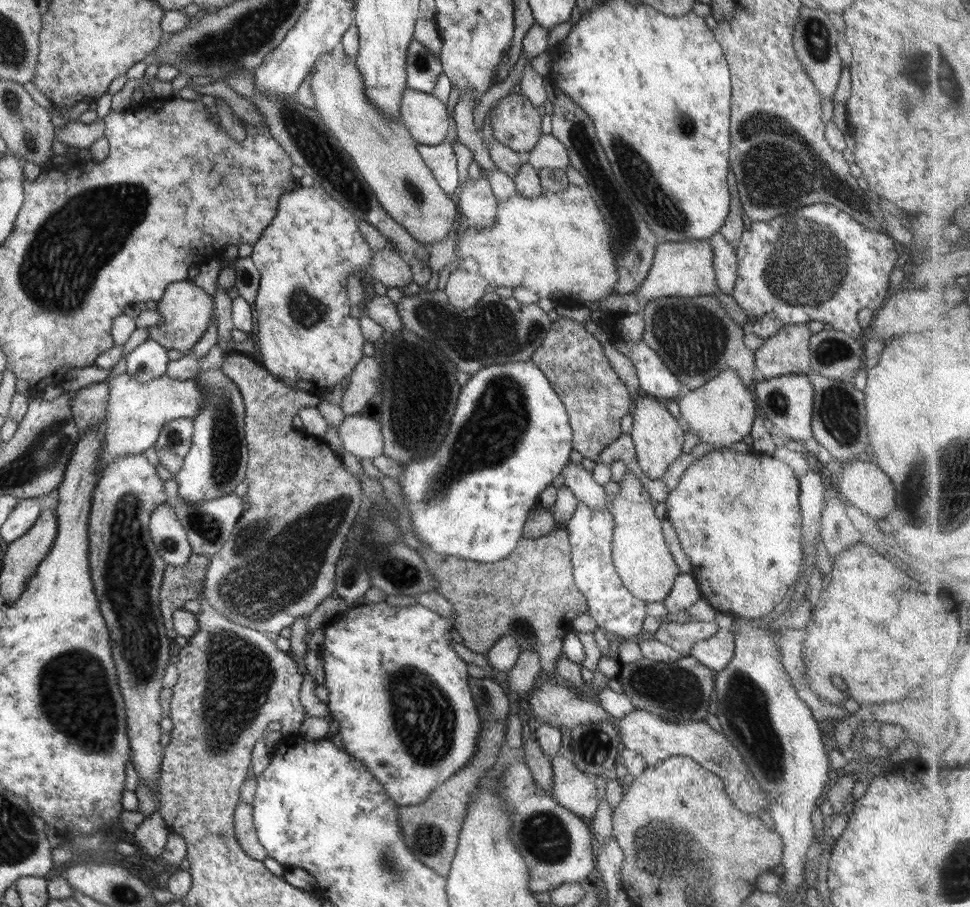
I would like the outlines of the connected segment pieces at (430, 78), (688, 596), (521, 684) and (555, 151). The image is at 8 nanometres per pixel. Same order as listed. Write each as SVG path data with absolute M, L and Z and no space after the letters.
M416 39L409 44L407 54L407 88L431 94L443 68L436 58Z
M681 573L676 577L670 594L663 601L669 615L680 614L683 610L689 610L701 598L697 580L691 573Z
M532 649L522 651L517 663L507 672L510 678L508 686L518 694L519 699L533 690L536 680L543 674L540 655Z
M542 135L536 148L525 155L526 163L537 171L543 168L567 170L571 165L566 147L555 137Z

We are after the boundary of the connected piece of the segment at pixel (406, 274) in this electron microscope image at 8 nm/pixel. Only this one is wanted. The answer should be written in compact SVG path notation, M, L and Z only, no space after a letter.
M392 248L373 252L369 279L390 288L404 288L412 282L410 262Z

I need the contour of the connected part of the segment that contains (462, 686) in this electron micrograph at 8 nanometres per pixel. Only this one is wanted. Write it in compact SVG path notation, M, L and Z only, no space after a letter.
M386 601L380 603L356 604L347 608L330 624L323 628L325 641L319 651L324 658L326 671L325 685L330 692L329 714L340 722L340 736L345 744L345 751L356 757L364 766L372 771L387 790L388 796L400 806L414 806L424 802L437 786L444 784L451 776L454 776L465 764L468 764L477 751L479 734L483 729L479 712L476 710L475 702L472 698L471 688L469 687L469 672L466 661L458 656L458 653L450 647L453 643L451 630L454 628L452 620L442 618L436 612L428 610L420 604L411 605L396 609L391 607Z

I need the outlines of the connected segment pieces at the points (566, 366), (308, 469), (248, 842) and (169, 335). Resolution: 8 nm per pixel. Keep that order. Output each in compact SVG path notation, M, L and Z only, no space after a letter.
M560 316L552 322L551 331L531 359L548 378L552 390L568 411L574 450L595 463L599 462L601 452L623 434L621 420L632 408L627 387L608 364L604 354L603 346L586 331L583 323Z
M226 351L220 369L236 384L244 400L244 434L249 450L246 482L249 490L243 497L246 511L234 528L233 535L220 552L209 559L204 592L208 602L232 622L258 632L279 634L284 628L291 628L296 619L314 612L325 598L332 596L336 588L336 562L341 557L346 536L366 497L360 479L344 467L324 439L316 439L304 430L292 427L298 411L316 407L322 400L321 394L290 390L278 379L272 378L258 360L235 351Z
M239 801L234 818L236 839L243 852L248 857L264 863L264 860L268 858L268 854L257 838L253 823L253 804Z
M187 279L166 287L164 296L157 304L157 310L162 315L162 324L156 325L158 332L154 334L158 336L150 336L150 339L156 340L164 348L174 348L189 355L215 317L215 301L203 288Z

